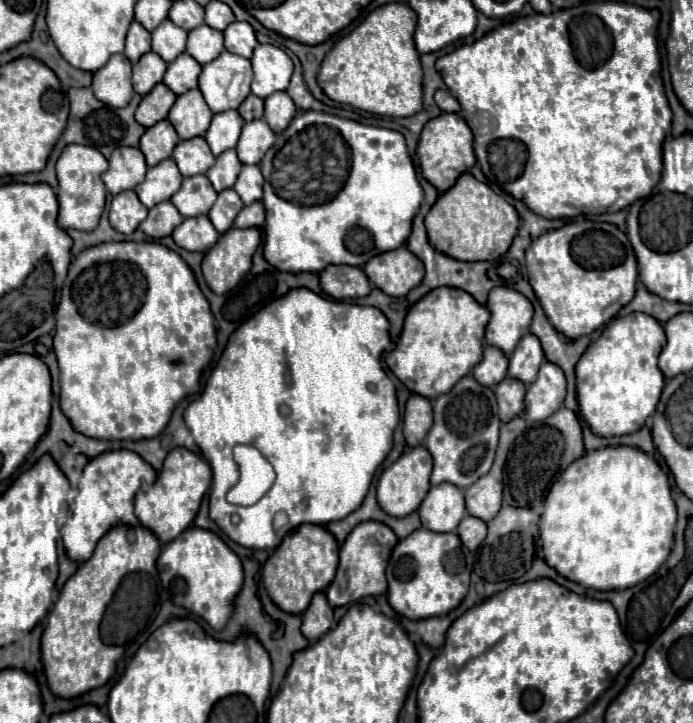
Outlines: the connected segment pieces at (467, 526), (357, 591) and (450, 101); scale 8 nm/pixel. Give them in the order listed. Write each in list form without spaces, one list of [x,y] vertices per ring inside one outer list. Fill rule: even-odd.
[[[465,516],[461,520],[461,524],[457,526],[457,536],[471,552],[475,552],[479,548],[481,540],[485,540],[485,528],[487,528],[487,524],[483,520],[477,520],[473,516]]]
[[[373,520],[357,524],[357,528],[353,528],[353,532],[347,536],[345,544],[341,546],[341,560],[339,560],[335,580],[325,592],[329,604],[333,608],[337,608],[337,606],[345,606],[345,604],[355,602],[365,596],[377,596],[377,594],[387,592],[385,564],[395,548],[395,544],[397,544],[397,536],[389,526],[385,526],[381,522],[373,522]]]
[[[445,90],[435,92],[435,102],[443,112],[459,112],[459,108],[461,108],[457,104],[457,100],[453,96],[449,96],[449,92],[445,92]]]

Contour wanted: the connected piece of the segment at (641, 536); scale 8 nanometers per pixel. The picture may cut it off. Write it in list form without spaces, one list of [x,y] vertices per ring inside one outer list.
[[[631,446],[587,452],[551,486],[541,514],[545,562],[561,576],[595,590],[625,590],[647,580],[673,546],[677,508],[661,466]]]

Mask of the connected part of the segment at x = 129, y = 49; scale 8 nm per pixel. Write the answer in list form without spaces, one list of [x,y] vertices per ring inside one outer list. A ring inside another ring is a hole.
[[[133,22],[131,28],[129,28],[129,32],[127,32],[125,56],[135,64],[149,50],[151,50],[151,34],[139,22]]]

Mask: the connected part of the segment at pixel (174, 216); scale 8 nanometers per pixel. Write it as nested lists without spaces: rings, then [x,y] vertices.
[[[167,200],[167,202],[161,202],[157,204],[155,208],[149,210],[149,216],[141,222],[141,230],[159,240],[159,238],[165,238],[165,236],[171,236],[171,232],[183,222],[183,216],[177,212],[177,208]]]

